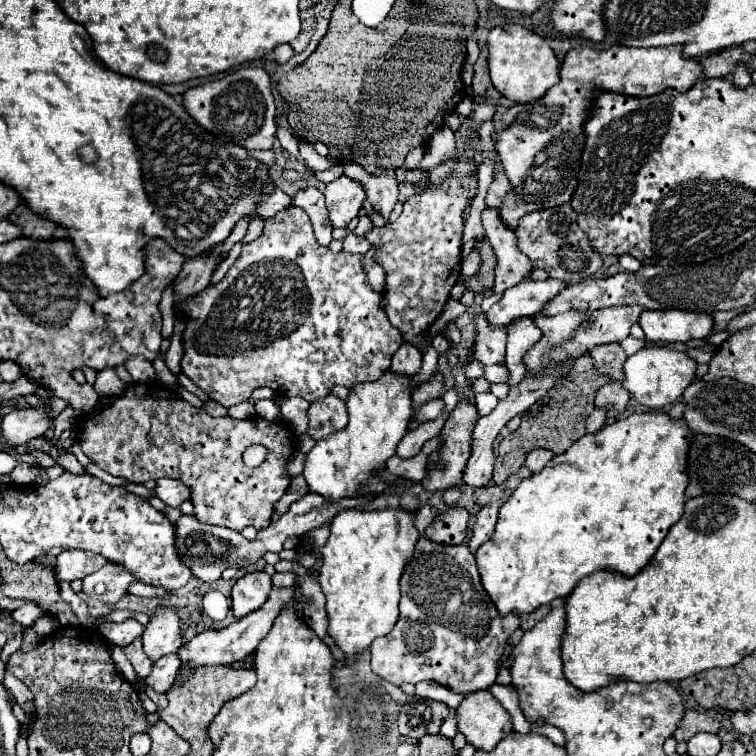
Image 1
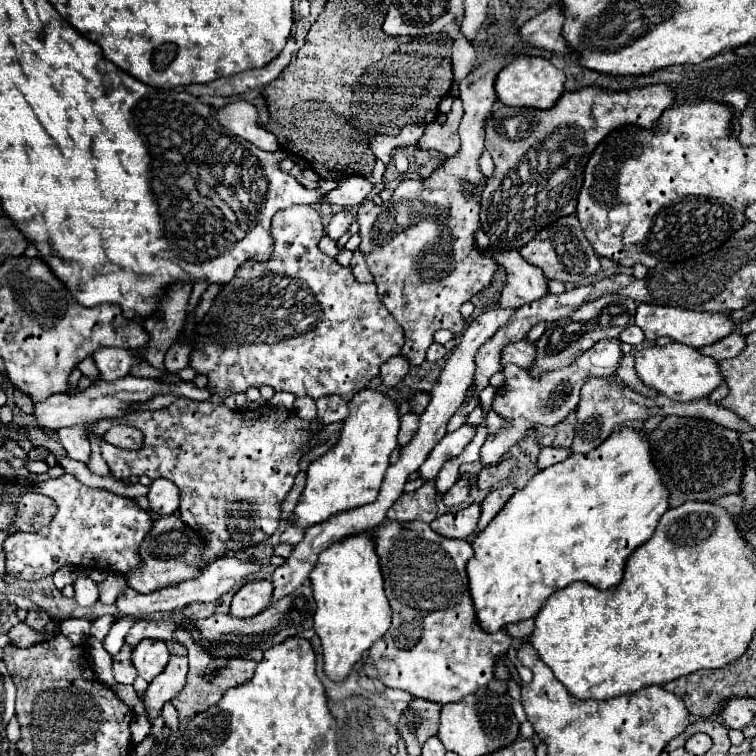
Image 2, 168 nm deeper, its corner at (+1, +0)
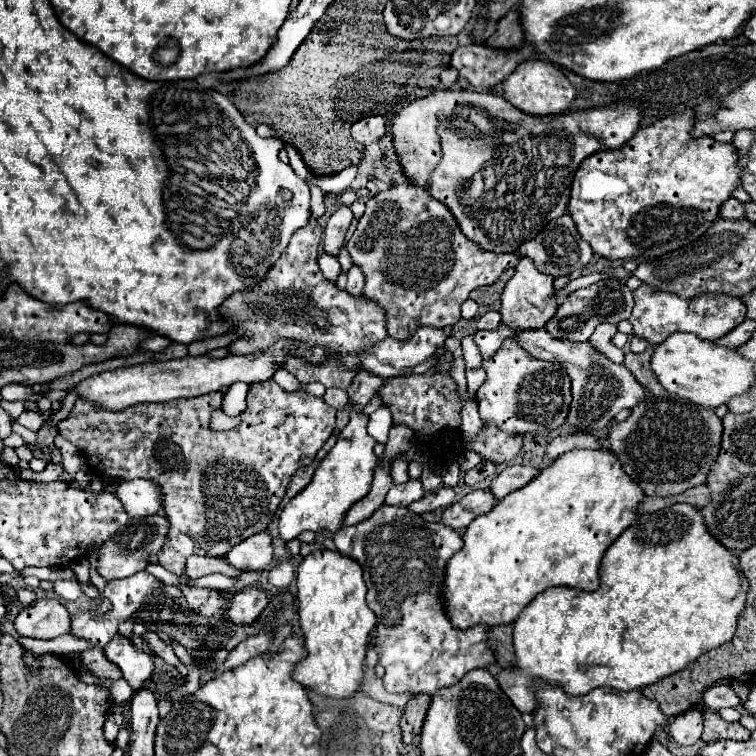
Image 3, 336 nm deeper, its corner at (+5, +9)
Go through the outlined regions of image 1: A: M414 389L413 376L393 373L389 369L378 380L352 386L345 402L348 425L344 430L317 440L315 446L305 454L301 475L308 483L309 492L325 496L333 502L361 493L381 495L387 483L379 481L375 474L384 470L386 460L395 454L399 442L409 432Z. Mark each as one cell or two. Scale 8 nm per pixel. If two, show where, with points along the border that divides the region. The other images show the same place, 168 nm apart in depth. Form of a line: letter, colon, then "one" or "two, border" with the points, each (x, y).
A: one

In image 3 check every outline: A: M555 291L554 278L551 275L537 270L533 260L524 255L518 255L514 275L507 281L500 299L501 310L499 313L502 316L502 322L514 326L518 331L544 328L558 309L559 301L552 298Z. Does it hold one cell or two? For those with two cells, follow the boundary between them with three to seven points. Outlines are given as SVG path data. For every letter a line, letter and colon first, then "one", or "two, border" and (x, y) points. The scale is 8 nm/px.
A: one

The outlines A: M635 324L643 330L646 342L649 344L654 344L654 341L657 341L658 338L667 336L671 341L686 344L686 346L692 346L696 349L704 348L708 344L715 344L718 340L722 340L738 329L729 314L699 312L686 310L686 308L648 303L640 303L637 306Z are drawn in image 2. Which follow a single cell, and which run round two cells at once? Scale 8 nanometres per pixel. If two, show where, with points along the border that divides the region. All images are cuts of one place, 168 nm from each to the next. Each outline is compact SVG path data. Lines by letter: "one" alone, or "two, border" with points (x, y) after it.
A: one

